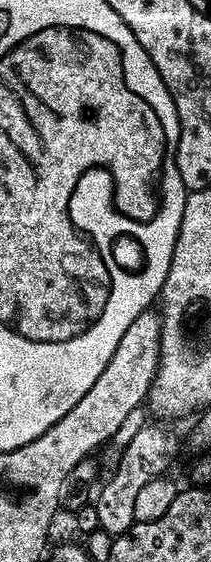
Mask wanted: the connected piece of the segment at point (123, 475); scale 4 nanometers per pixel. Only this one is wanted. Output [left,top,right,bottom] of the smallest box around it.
[94,423,178,537]

